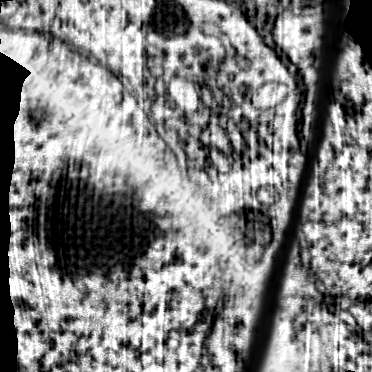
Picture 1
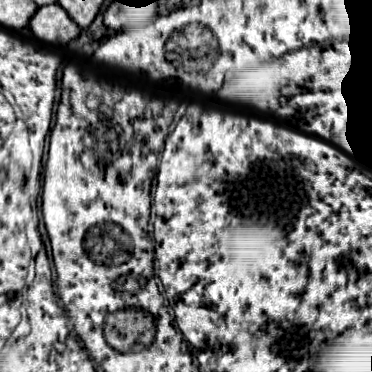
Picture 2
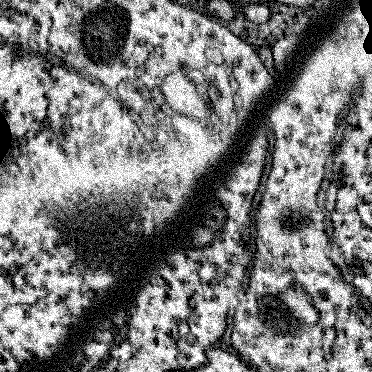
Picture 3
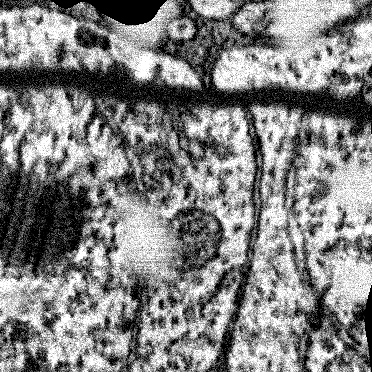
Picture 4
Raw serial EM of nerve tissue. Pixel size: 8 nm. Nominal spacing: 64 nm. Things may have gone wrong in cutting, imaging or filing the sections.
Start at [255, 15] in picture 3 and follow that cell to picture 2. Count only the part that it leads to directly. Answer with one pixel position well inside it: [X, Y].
[119, 13]

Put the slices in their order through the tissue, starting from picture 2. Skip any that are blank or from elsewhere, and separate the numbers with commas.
2, 1, 4, 3

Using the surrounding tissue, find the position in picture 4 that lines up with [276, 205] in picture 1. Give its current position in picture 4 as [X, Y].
[229, 209]

